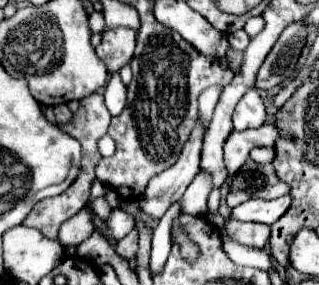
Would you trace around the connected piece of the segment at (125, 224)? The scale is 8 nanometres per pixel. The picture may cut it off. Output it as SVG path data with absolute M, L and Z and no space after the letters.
M115 208L113 214L111 214L111 218L107 220L107 224L109 224L111 236L117 238L117 240L121 240L123 236L127 236L127 234L131 232L131 228L133 228L133 224L135 224L135 218L133 218L131 214Z

